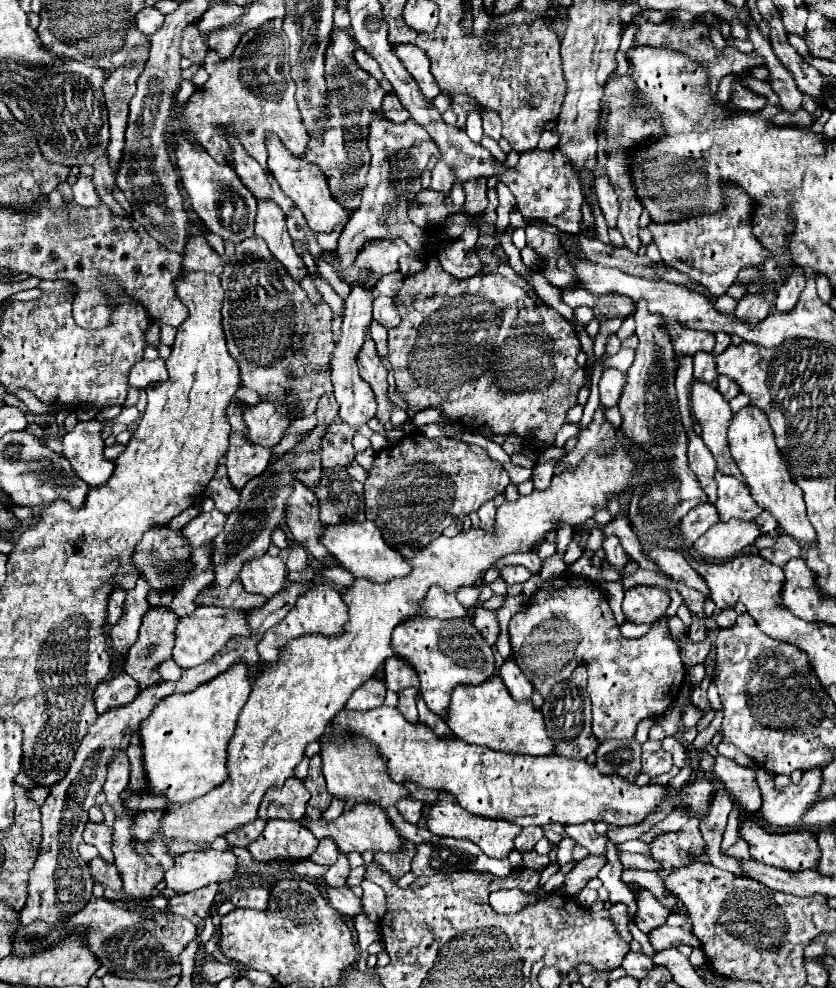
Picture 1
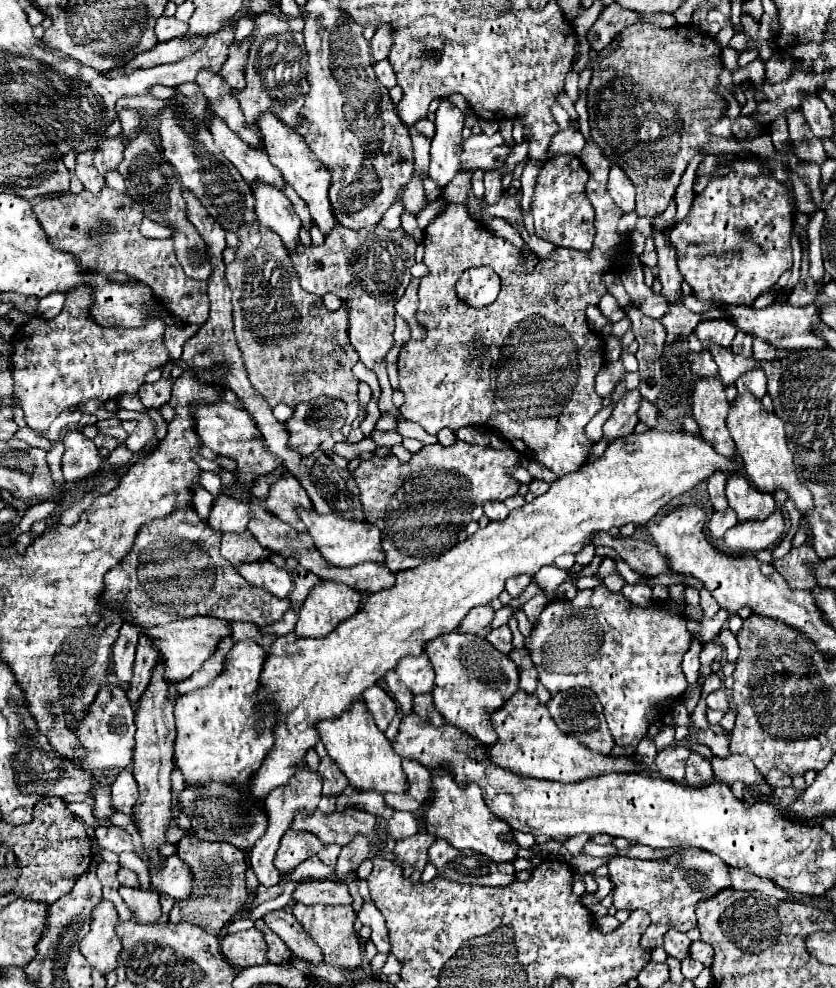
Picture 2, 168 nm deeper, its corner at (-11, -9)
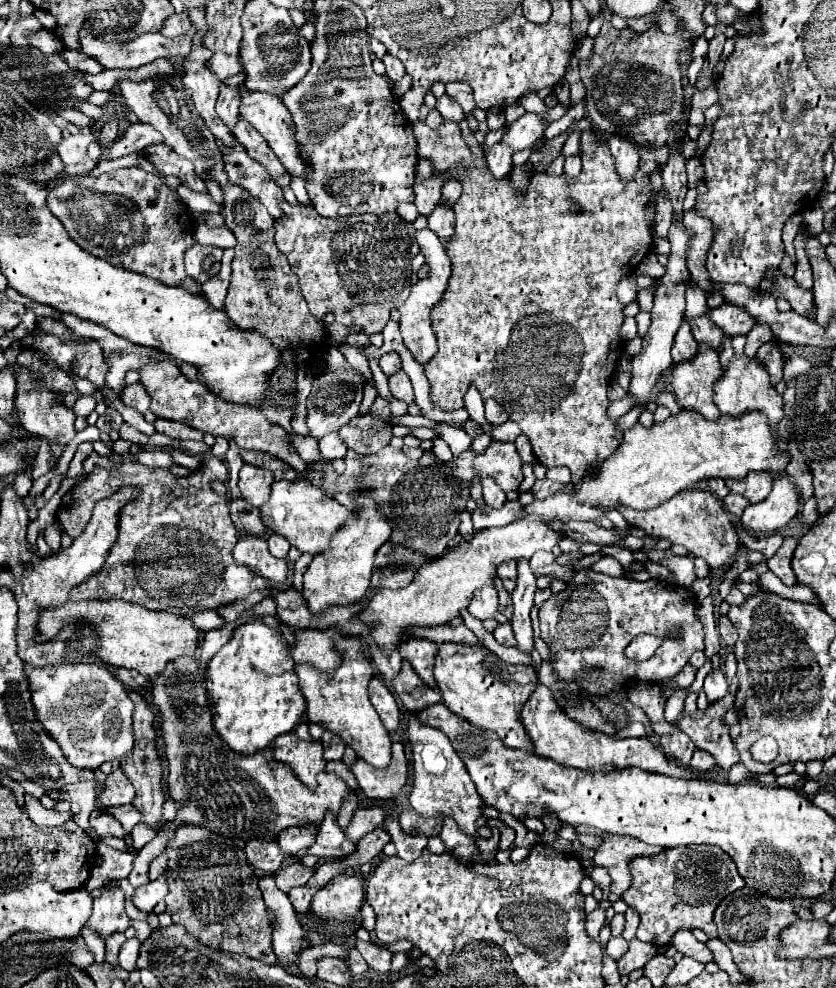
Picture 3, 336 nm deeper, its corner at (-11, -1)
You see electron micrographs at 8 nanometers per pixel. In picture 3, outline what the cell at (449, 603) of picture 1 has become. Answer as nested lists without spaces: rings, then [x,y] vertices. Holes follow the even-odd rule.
[[[492,585],[476,589],[476,593],[472,595],[472,603],[468,605],[468,611],[480,621],[490,619],[498,611],[498,591]]]

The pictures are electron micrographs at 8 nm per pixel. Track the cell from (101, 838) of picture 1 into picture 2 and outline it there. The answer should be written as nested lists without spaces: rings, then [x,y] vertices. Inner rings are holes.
[[[98,825],[96,827],[96,841],[98,841],[100,849],[112,851],[116,855],[120,855],[124,851],[134,851],[132,837],[124,829],[114,827],[114,825]]]

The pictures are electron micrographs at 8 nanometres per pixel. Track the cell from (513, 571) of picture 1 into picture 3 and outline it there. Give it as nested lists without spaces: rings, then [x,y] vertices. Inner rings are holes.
[[[504,561],[496,567],[496,573],[500,579],[516,579],[516,561]]]

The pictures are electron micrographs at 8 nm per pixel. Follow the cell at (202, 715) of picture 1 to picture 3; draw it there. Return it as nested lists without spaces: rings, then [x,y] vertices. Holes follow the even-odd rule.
[[[258,619],[242,623],[232,639],[210,659],[206,685],[218,735],[242,755],[262,751],[278,735],[290,733],[306,711],[306,699],[300,691],[294,659],[284,637]]]

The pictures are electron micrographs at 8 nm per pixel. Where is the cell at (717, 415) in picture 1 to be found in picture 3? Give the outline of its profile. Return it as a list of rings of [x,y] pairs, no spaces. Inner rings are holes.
[[[698,345],[698,353],[692,359],[674,363],[670,369],[670,387],[678,405],[702,413],[710,421],[720,417],[712,401],[712,389],[720,373],[722,365],[718,361],[718,351],[708,345]]]

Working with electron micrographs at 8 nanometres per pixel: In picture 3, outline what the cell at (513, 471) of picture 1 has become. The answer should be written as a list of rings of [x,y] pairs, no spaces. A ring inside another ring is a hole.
[[[538,479],[534,485],[532,485],[532,493],[536,499],[546,499],[548,495],[554,495],[556,491],[564,491],[564,485],[560,483],[554,483],[550,479]]]

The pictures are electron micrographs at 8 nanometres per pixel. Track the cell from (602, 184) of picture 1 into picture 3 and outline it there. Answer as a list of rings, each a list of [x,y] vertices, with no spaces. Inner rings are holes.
[[[608,135],[608,145],[612,151],[612,157],[616,161],[618,173],[620,177],[628,179],[632,177],[632,173],[638,169],[638,149],[640,145],[636,145],[634,141],[626,139],[626,137],[616,137],[616,135]]]

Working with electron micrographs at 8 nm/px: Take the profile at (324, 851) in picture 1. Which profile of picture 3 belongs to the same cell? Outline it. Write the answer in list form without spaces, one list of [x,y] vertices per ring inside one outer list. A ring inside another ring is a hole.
[[[326,813],[322,823],[318,825],[318,835],[316,835],[316,843],[328,849],[338,849],[344,841],[344,833],[336,823],[336,817],[332,813]]]

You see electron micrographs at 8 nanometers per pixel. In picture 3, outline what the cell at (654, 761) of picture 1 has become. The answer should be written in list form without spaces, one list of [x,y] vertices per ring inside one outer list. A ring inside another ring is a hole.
[[[672,733],[672,735],[666,735],[660,739],[660,747],[664,751],[666,757],[678,761],[680,765],[688,767],[690,759],[692,759],[692,753],[694,753],[694,743],[688,735],[684,733]]]

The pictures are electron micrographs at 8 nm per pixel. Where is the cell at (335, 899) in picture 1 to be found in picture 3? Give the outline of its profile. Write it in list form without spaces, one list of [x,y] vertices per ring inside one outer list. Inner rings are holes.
[[[294,863],[294,865],[280,867],[278,871],[272,871],[272,873],[258,873],[258,875],[260,875],[260,877],[266,877],[266,875],[274,877],[274,879],[276,879],[276,885],[278,885],[284,893],[288,893],[290,889],[304,885],[304,883],[314,875],[314,869],[308,869],[308,867],[300,865],[300,863]]]

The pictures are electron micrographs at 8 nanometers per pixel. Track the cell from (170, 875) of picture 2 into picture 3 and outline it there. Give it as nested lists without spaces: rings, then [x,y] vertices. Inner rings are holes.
[[[162,875],[156,881],[150,881],[148,885],[142,885],[134,891],[132,895],[132,903],[136,909],[144,911],[144,913],[152,913],[154,905],[164,899],[168,893],[168,883],[166,883],[166,875]]]

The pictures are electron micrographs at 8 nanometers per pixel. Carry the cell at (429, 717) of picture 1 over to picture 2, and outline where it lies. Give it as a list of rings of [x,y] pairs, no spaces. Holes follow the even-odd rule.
[[[414,695],[414,713],[420,717],[428,717],[434,711],[432,695]]]

